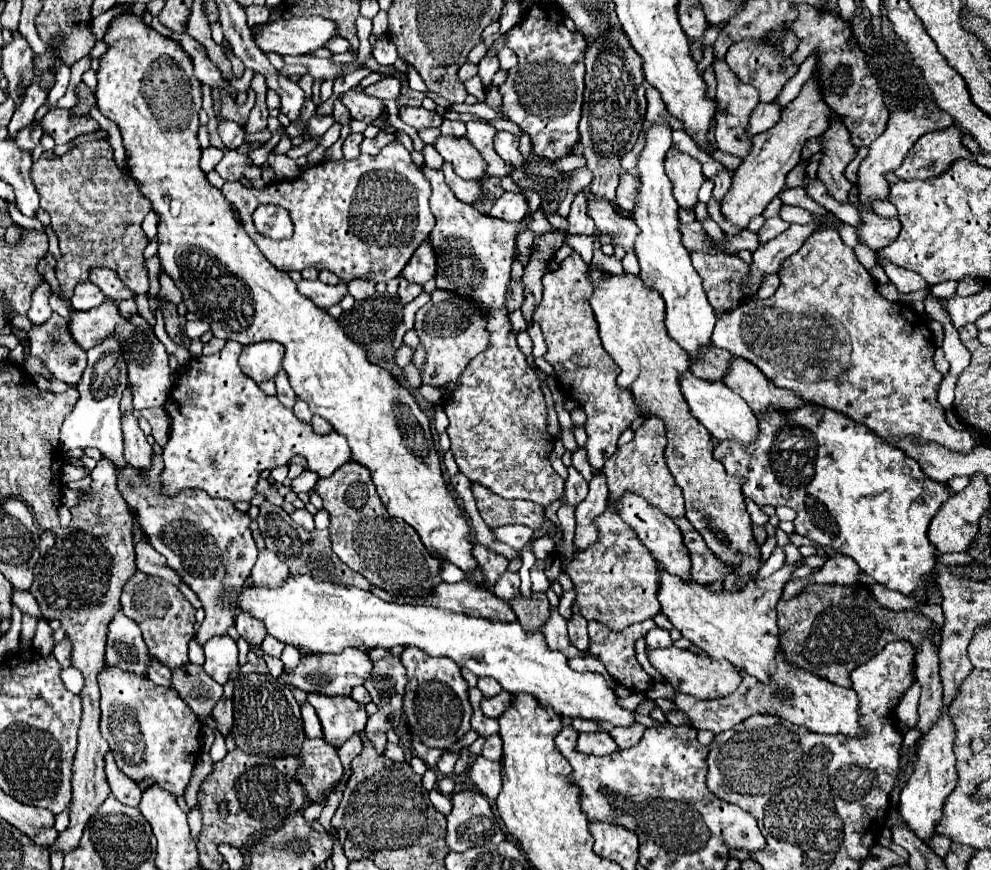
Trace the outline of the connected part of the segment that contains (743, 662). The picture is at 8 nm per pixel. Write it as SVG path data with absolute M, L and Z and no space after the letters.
M800 558L796 564L784 564L768 578L754 578L738 592L712 592L708 586L700 586L694 580L686 582L660 570L662 590L658 592L658 600L662 604L662 614L670 618L674 628L678 628L684 638L702 648L708 656L716 660L724 658L764 684L770 684L772 674L776 674L776 654L780 648L776 602L782 596L784 584L800 566L804 566L804 558Z

